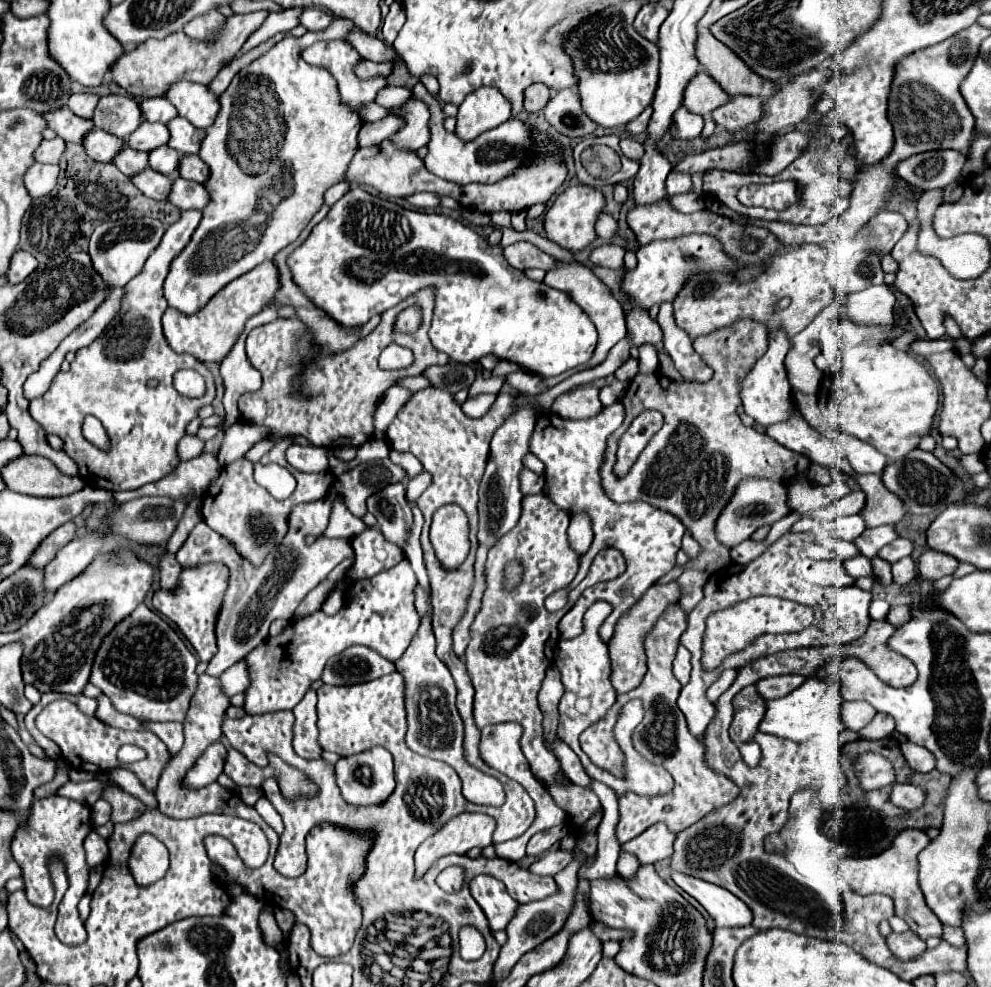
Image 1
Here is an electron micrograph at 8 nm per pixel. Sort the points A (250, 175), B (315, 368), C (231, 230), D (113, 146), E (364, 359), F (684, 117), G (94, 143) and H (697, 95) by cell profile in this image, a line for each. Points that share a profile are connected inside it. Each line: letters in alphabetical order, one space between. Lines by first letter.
A C
B E
D G
F
H

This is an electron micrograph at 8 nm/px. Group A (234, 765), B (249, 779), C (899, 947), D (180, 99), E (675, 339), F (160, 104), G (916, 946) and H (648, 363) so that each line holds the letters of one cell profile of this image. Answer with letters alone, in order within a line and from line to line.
A B
C G
D
E
F
H

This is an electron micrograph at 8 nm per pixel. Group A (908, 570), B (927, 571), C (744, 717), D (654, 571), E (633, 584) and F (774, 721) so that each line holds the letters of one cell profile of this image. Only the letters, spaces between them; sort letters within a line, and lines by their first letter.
A
B
C
D E
F

